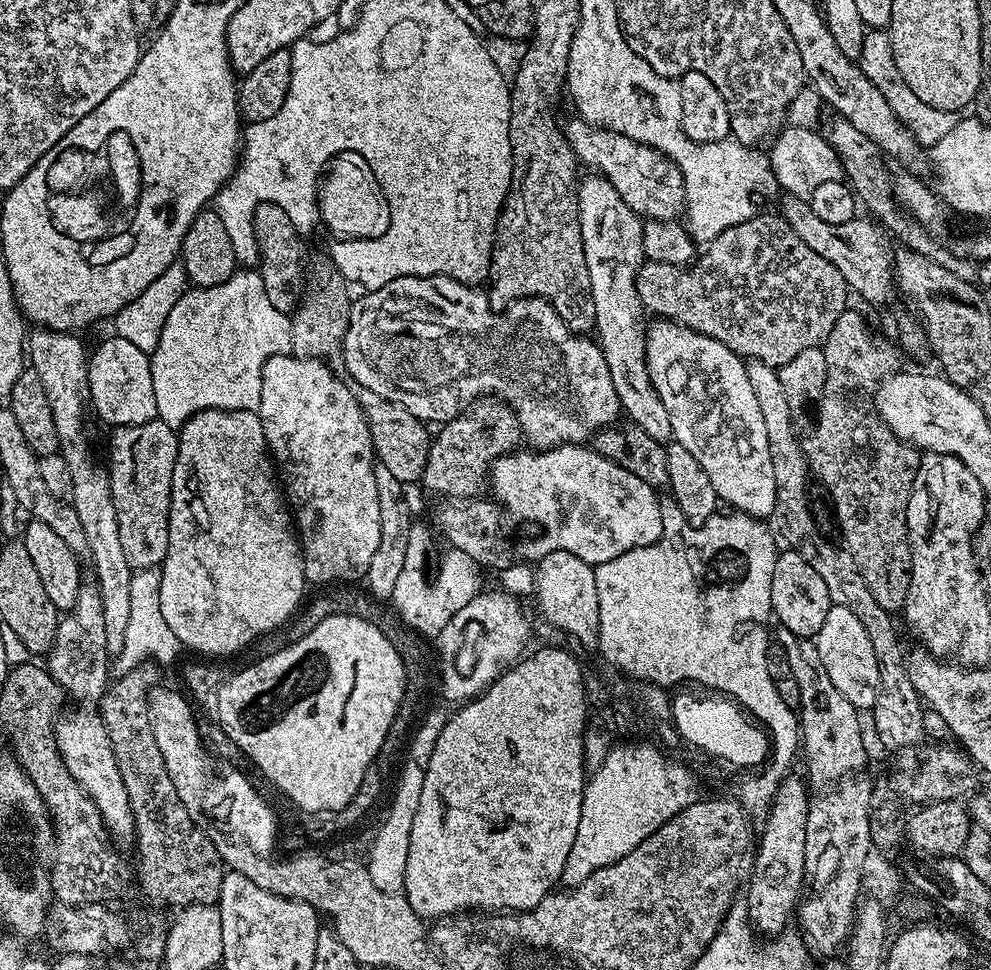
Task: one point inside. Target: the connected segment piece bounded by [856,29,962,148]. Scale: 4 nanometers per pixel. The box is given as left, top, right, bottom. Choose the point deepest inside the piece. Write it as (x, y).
(929, 126)

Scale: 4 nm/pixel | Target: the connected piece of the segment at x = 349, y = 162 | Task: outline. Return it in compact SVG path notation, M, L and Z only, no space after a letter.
M343 152L329 164L327 172L321 183L318 203L320 203L320 216L324 222L323 227L332 234L352 240L362 235L377 235L384 231L381 223L383 212L381 210L381 199L375 186L375 181L366 165L365 159L353 152Z

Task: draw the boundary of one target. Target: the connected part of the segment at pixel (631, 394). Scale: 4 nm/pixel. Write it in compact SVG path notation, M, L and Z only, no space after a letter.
M596 284L590 287L588 300L592 302L592 314L596 326L594 336L603 351L603 357L606 358L611 380L615 384L616 395L620 399L623 411L626 410L625 415L652 439L664 444L667 443L667 439L670 440L673 437L670 418L666 414L665 406L656 396L652 384L648 382L647 335L637 314L642 305L641 301L630 294L629 297L628 294L616 287L600 288L600 292L596 292Z

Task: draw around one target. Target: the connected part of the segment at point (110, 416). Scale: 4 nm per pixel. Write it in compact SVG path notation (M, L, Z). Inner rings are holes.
M109 335L109 340L100 344L100 349L94 352L88 363L88 394L90 404L96 407L96 412L108 423L108 426L130 426L145 424L157 419L156 403L154 402L154 378L152 377L152 361L149 353L130 346L121 336Z

